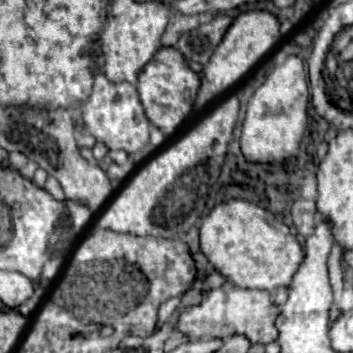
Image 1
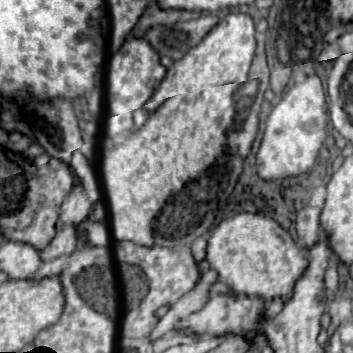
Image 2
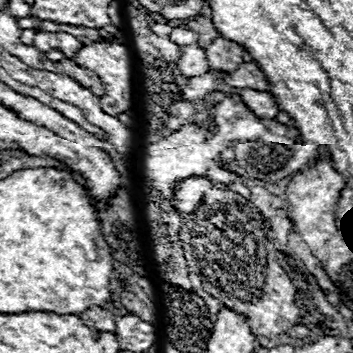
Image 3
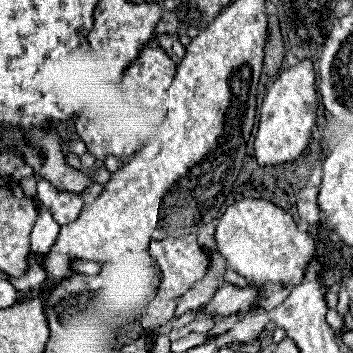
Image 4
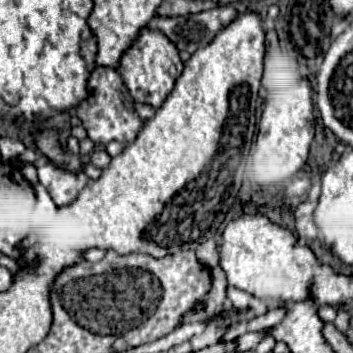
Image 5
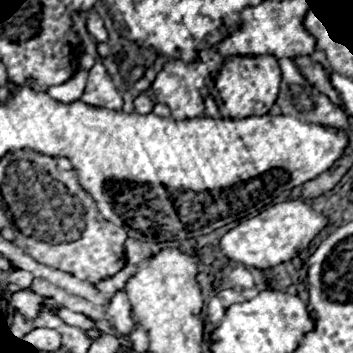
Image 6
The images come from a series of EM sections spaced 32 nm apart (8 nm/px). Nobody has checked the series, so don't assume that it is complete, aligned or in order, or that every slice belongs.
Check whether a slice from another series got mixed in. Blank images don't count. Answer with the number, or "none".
3

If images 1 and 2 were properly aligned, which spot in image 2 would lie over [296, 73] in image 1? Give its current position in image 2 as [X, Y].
[316, 89]

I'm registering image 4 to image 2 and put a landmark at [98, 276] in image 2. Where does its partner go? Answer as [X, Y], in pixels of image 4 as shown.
[75, 303]

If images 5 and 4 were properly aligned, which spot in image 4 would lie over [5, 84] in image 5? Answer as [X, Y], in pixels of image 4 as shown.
[4, 99]

